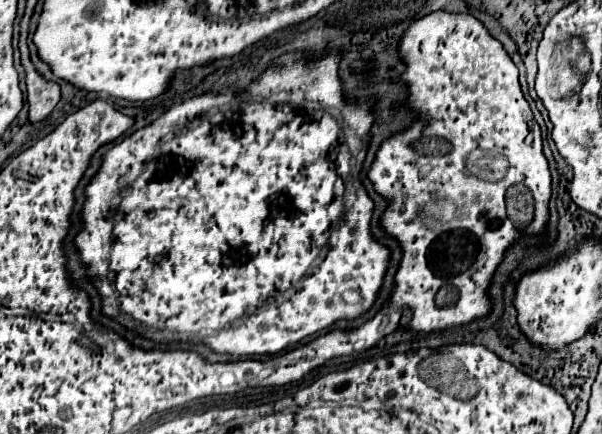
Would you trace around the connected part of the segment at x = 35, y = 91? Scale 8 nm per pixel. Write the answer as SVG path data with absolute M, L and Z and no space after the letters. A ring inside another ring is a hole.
M21 26L21 62L27 72L27 102L29 102L29 120L39 122L43 120L61 100L61 86L57 82L49 82L45 76L41 76L35 66L31 64L29 48L27 48L27 28Z

